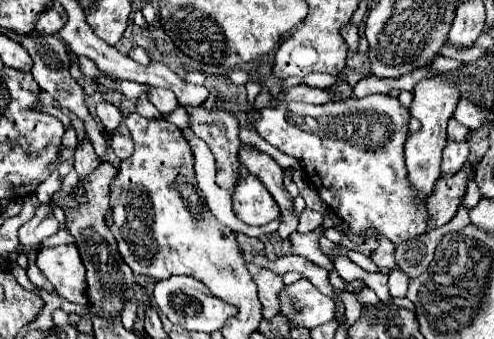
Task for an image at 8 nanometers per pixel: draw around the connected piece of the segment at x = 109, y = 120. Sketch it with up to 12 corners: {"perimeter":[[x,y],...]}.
{"perimeter":[[111,101],[97,105],[97,117],[109,133],[117,131],[123,121]]}

